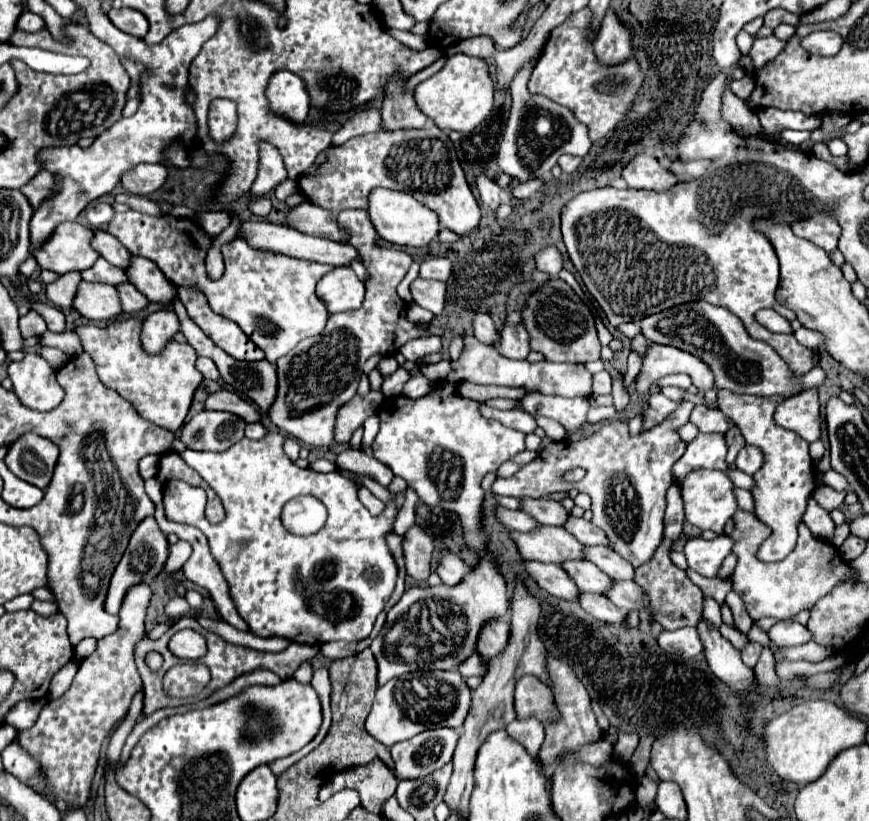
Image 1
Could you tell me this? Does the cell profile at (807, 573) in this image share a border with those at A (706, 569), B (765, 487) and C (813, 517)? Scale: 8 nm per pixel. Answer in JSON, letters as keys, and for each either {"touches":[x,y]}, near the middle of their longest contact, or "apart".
{"A":{"touches":[733,542]},"B":{"touches":[769,536]},"C":{"touches":[813,533]}}

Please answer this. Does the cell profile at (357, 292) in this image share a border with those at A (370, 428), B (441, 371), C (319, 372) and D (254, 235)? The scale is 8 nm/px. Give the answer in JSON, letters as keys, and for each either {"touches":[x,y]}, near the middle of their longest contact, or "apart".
{"A":"apart","B":"apart","C":{"touches":[354,309]},"D":{"touches":[343,265]}}

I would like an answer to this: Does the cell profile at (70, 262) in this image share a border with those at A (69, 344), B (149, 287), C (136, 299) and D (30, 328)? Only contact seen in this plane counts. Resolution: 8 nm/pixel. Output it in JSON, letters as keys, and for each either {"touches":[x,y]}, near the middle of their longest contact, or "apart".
{"A":"apart","B":"apart","C":"apart","D":"apart"}

